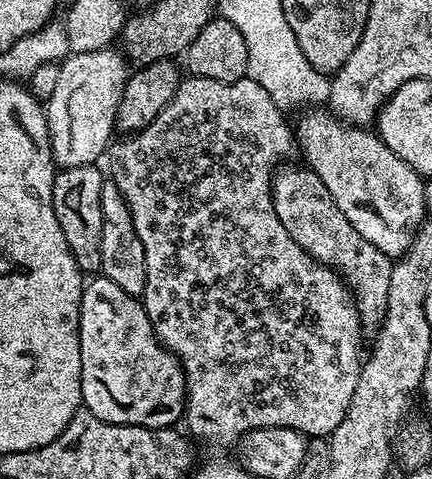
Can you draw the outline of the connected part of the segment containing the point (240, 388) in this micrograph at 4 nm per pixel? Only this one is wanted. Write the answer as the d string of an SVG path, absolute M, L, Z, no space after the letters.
M247 75L240 81L189 76L181 80L176 94L170 99L170 103L166 103L166 107L162 107L162 111L158 111L158 119L154 119L154 123L120 139L124 141L113 140L106 150L107 172L110 174L111 184L115 185L123 197L124 204L128 207L128 216L132 218L132 229L142 243L146 263L146 287L142 294L144 310L161 345L179 359L180 366L184 369L186 404L182 418L182 425L185 425L183 428L193 438L201 437L204 441L236 443L251 429L266 427L290 427L309 438L327 438L336 430L338 423L342 423L342 415L346 415L346 407L350 407L350 395L354 395L354 387L358 387L362 364L362 326L352 294L335 269L320 264L309 253L302 251L302 247L298 247L294 239L290 239L286 227L282 227L274 211L272 175L281 163L291 158L288 156L292 149L294 153L294 129L283 116L285 114L282 109L274 103L266 88Z

